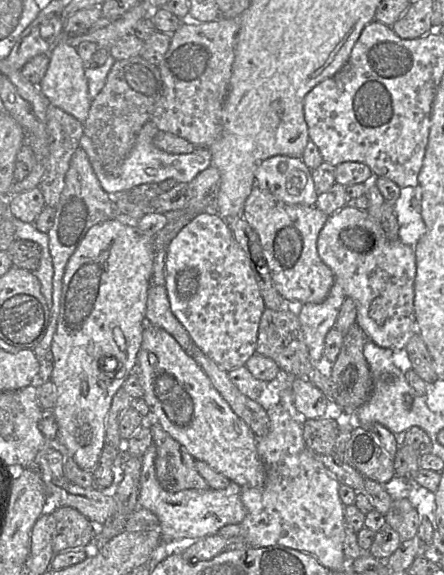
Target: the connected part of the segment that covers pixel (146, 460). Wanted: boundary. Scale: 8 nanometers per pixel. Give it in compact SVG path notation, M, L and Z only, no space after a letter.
M152 444L141 457L138 506L148 509L158 517L158 530L165 540L204 538L217 534L219 529L225 525L240 524L245 518L246 509L241 501L242 486L231 481L225 489L221 490L208 488L166 491L156 478L155 457L156 448Z

